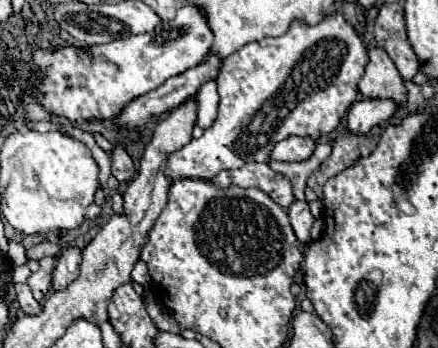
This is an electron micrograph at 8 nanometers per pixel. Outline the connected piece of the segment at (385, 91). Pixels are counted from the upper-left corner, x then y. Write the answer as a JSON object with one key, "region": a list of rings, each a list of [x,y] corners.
{"region":[[[379,47],[367,49],[367,65],[365,75],[359,81],[359,91],[363,97],[389,97],[397,101],[399,105],[405,105],[407,91],[403,85],[403,79],[399,77],[399,71],[395,69],[389,55]]]}

